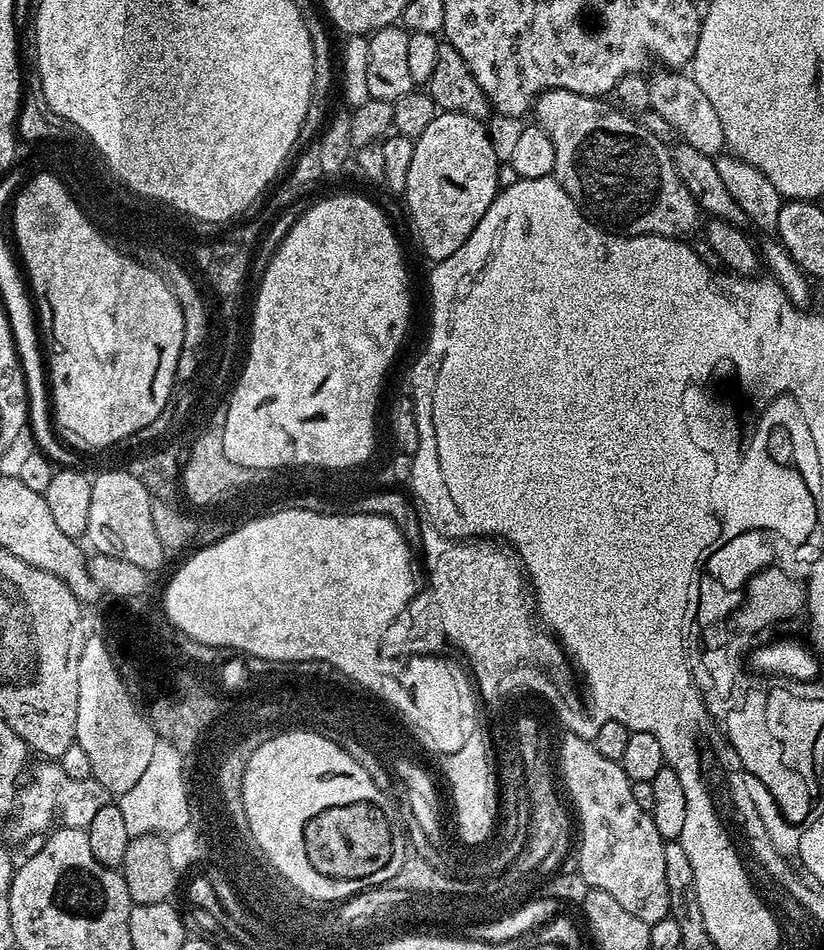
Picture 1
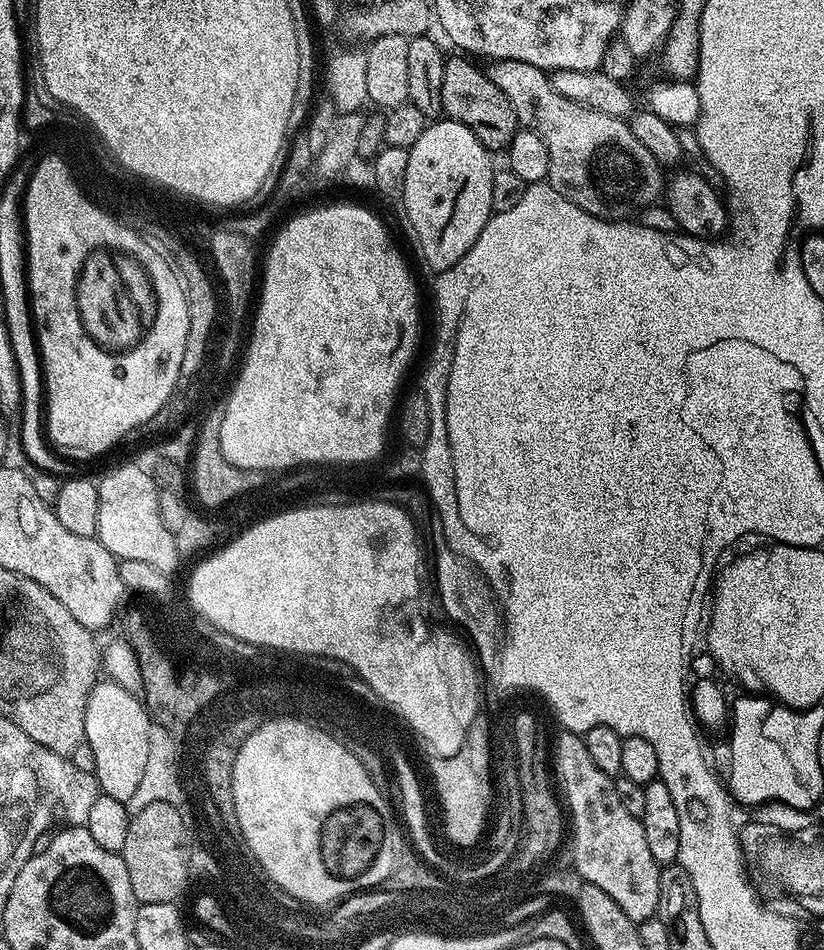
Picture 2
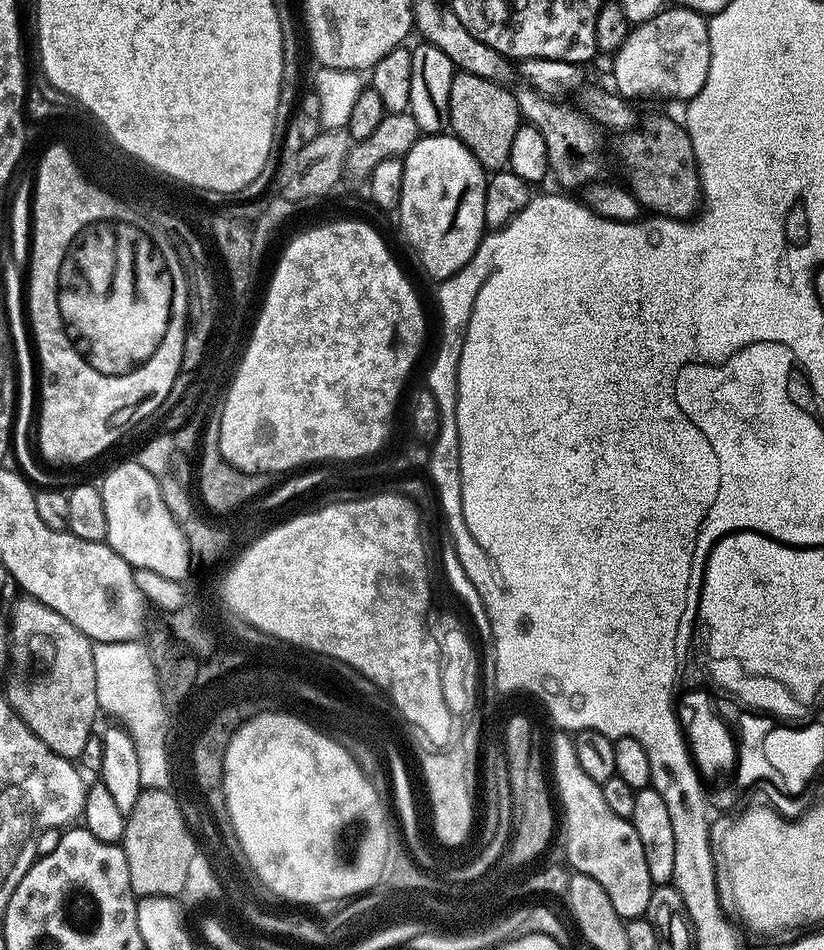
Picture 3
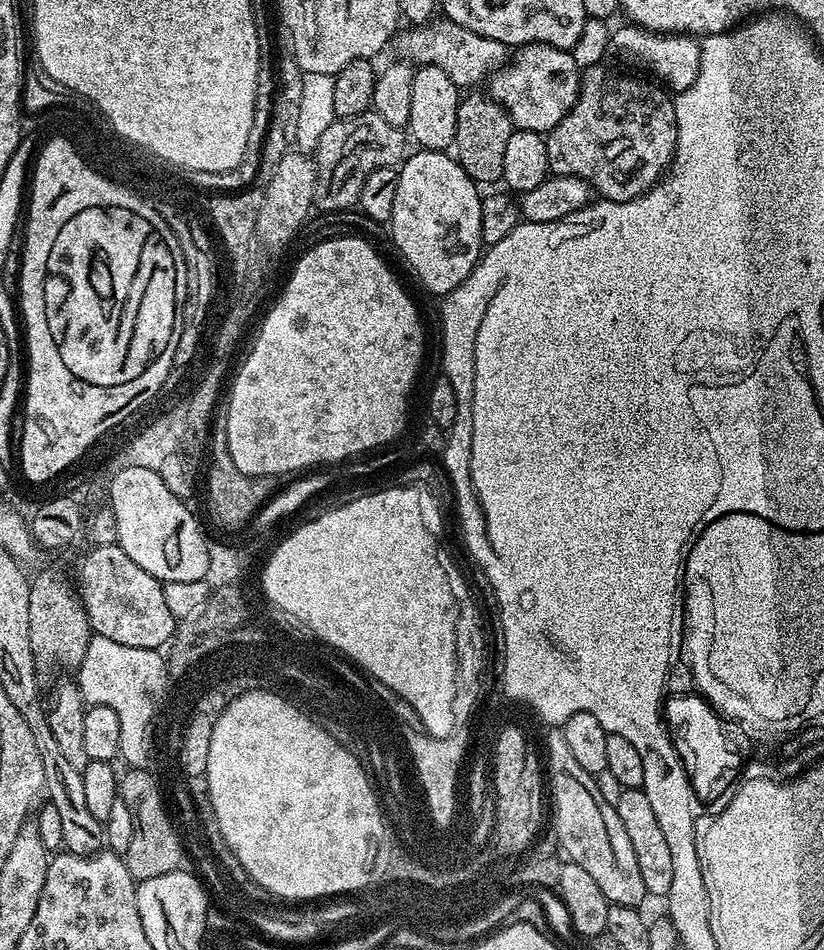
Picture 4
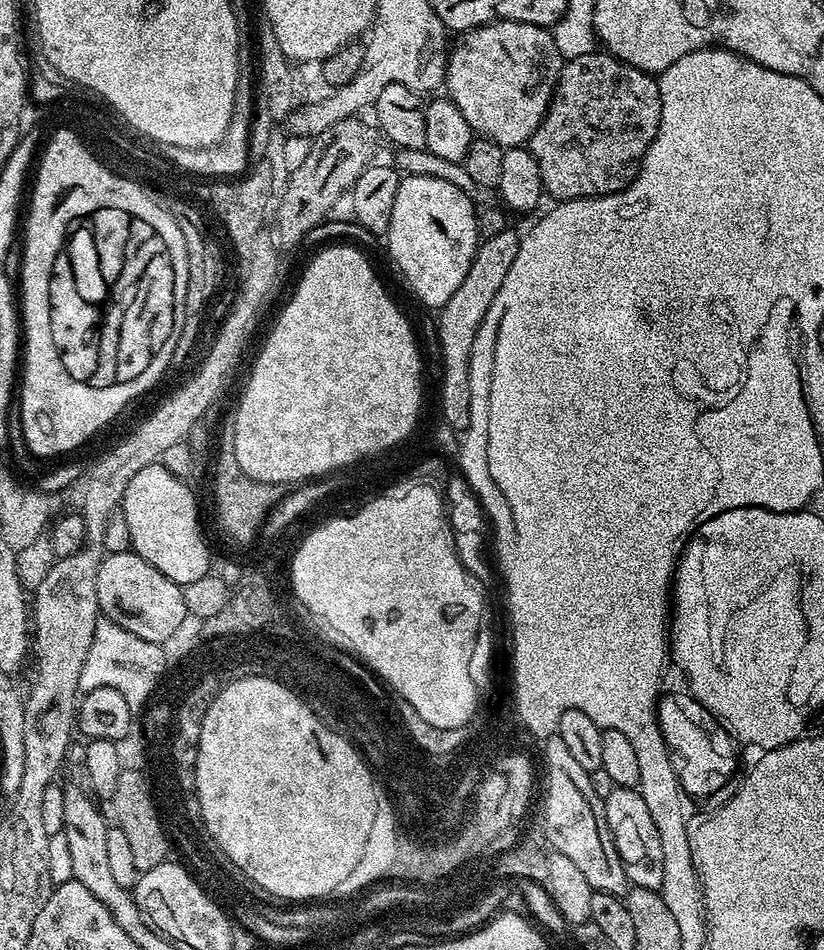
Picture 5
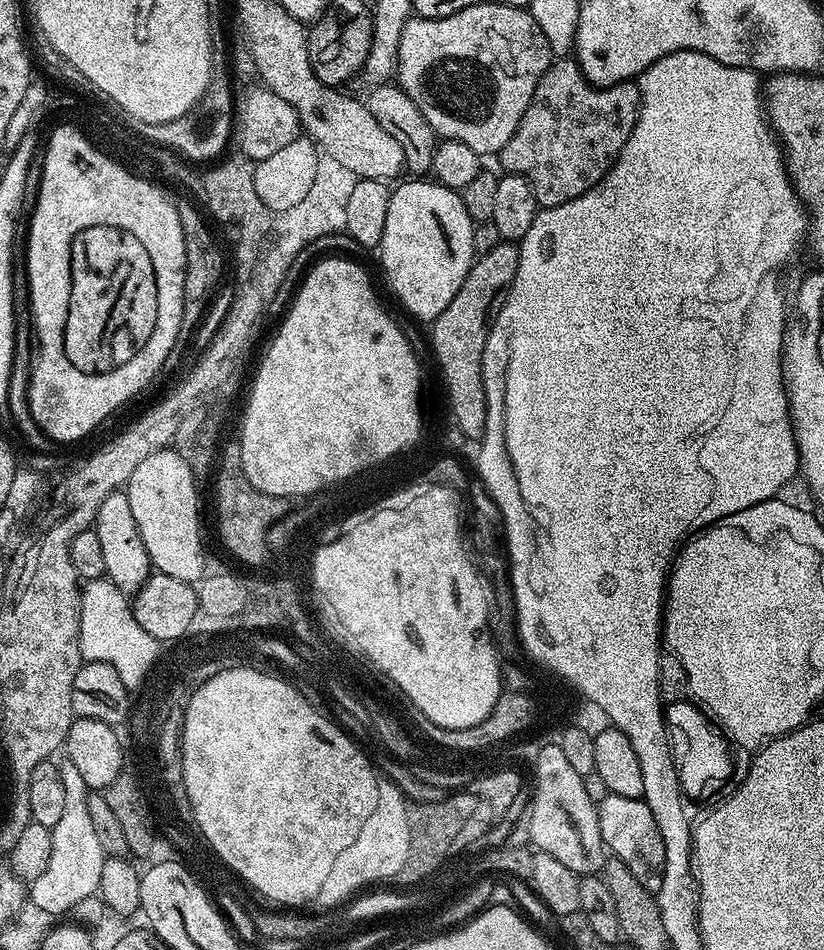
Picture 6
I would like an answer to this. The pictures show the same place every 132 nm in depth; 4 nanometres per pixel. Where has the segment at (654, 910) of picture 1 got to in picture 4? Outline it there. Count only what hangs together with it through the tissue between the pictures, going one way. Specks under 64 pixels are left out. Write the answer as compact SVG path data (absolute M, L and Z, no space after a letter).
M550 731L546 739L546 784L549 789L552 787L550 813L554 820L559 820L562 849L568 853L571 863L582 866L582 870L590 873L590 878L594 878L602 894L606 894L609 904L640 908L648 891L638 870L634 846L622 826L622 818L618 818L613 805L602 802L596 777L578 766L572 752L566 747L563 731Z

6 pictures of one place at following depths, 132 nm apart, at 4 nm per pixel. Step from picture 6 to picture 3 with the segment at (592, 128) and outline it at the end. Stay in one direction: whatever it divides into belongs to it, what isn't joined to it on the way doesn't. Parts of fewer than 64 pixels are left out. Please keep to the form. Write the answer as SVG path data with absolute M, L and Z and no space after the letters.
M648 116L638 126L625 131L616 144L616 156L624 167L626 187L641 209L657 216L688 218L701 203L700 175L696 169L694 146L687 127L679 119Z

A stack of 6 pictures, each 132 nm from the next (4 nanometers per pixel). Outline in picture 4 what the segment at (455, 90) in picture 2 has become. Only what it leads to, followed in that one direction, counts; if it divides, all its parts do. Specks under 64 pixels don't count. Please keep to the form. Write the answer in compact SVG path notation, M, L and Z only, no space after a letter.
M472 90L461 95L454 155L456 161L462 166L462 170L466 170L466 174L476 185L496 186L504 178L502 174L504 151L506 151L506 141L514 131L514 125L501 104L496 103L483 91L480 91L481 93L476 91L480 90Z

